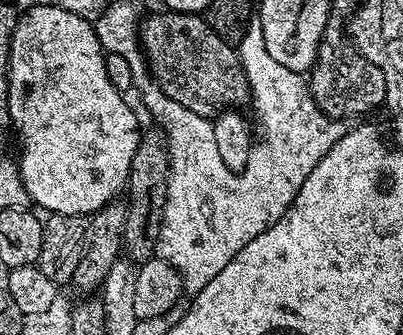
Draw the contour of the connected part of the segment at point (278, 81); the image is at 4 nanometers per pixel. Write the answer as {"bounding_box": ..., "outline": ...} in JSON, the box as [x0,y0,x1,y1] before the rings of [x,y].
{"bounding_box":[237,35,344,197],"outline":[[[262,35],[244,37],[237,48],[247,72],[255,113],[263,124],[263,138],[252,144],[249,163],[242,173],[247,177],[255,177],[255,173],[279,173],[279,177],[287,177],[287,173],[291,173],[291,177],[295,177],[295,189],[291,189],[295,197],[301,191],[299,173],[303,173],[303,165],[299,165],[299,161],[307,161],[307,170],[313,171],[313,167],[317,167],[323,156],[343,138],[344,122],[327,116],[315,104],[308,82],[300,74],[289,71],[289,67],[281,67],[281,63],[269,55]]]}

